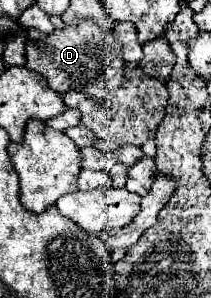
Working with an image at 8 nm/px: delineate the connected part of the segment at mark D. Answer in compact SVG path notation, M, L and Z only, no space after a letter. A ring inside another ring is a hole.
M83 19L83 23L75 25L65 25L53 33L43 33L35 27L27 29L25 59L27 69L41 73L49 81L51 89L61 95L67 91L81 91L89 97L105 99L107 93L115 91L123 83L125 77L123 45L117 41L113 31L101 29L101 25L91 19Z

